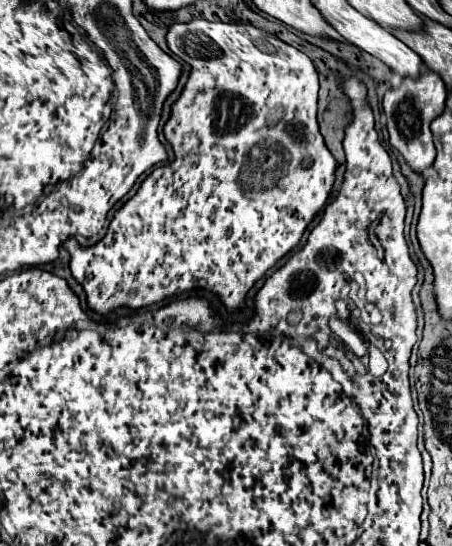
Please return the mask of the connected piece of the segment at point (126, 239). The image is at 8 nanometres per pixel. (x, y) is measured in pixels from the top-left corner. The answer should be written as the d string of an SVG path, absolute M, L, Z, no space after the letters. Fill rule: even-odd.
M194 19L190 23L174 23L168 29L166 35L170 51L186 61L192 69L188 75L188 81L180 93L180 97L172 103L170 119L164 125L164 137L172 145L174 161L170 161L164 167L154 169L142 183L140 189L132 199L128 199L112 217L108 233L94 243L92 247L80 247L74 239L68 239L62 247L70 253L70 271L72 277L84 287L88 295L88 305L98 315L108 315L120 307L132 307L140 309L158 301L164 301L166 297L176 297L182 293L192 291L210 291L214 293L220 303L226 307L226 311L242 311L246 309L246 297L248 291L272 269L286 253L290 253L310 221L316 217L316 213L326 205L330 191L336 181L336 161L332 153L324 145L324 137L320 135L318 121L316 121L316 99L318 99L318 73L314 69L314 63L308 55L298 51L292 45L286 45L274 35L268 35L266 31L248 25L248 23L212 23L206 19ZM274 161L278 161L278 191L274 191Z

